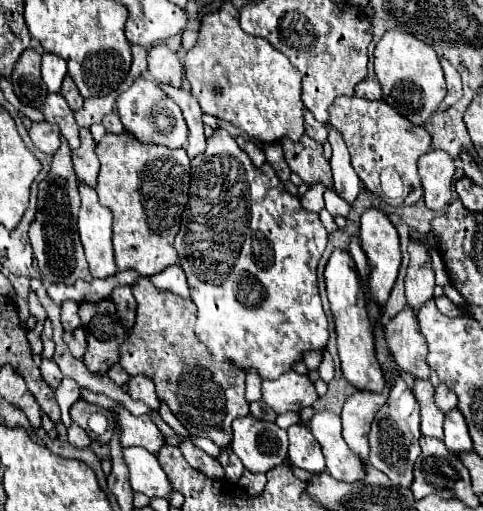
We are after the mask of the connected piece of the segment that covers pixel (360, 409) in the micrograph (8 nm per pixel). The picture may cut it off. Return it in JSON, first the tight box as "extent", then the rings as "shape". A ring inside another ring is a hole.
{"extent":[341,374,391,458],"shape":[[[385,374],[385,388],[383,392],[367,392],[359,390],[351,398],[347,398],[341,418],[343,418],[343,438],[349,444],[349,448],[363,458],[369,456],[369,428],[377,414],[377,410],[387,402],[391,392],[391,374]]]}

